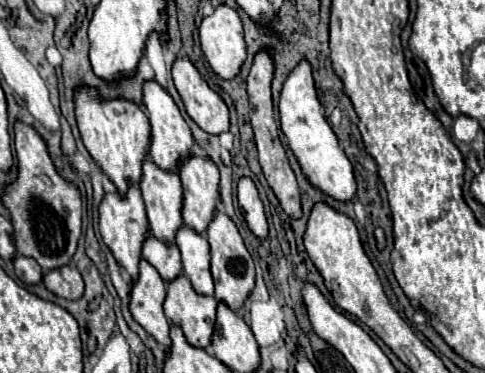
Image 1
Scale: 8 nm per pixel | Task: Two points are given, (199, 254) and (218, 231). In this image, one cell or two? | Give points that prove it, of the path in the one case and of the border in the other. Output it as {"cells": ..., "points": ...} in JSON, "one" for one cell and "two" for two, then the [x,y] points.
{"cells":"two","points":[[205,235],[210,245],[210,270],[212,273],[212,278],[214,279],[214,296]]}

